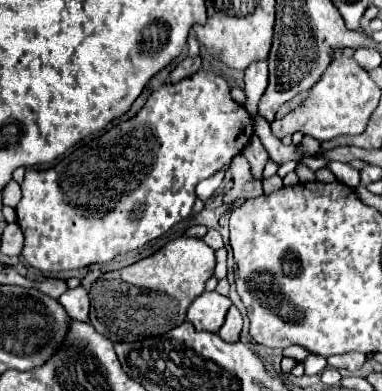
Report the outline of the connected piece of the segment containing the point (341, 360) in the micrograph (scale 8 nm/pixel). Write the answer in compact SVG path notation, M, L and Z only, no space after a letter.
M349 351L349 353L341 353L341 355L335 355L335 357L329 357L327 363L335 369L347 369L347 371L359 371L365 363L365 355L361 353L355 353L355 351Z

